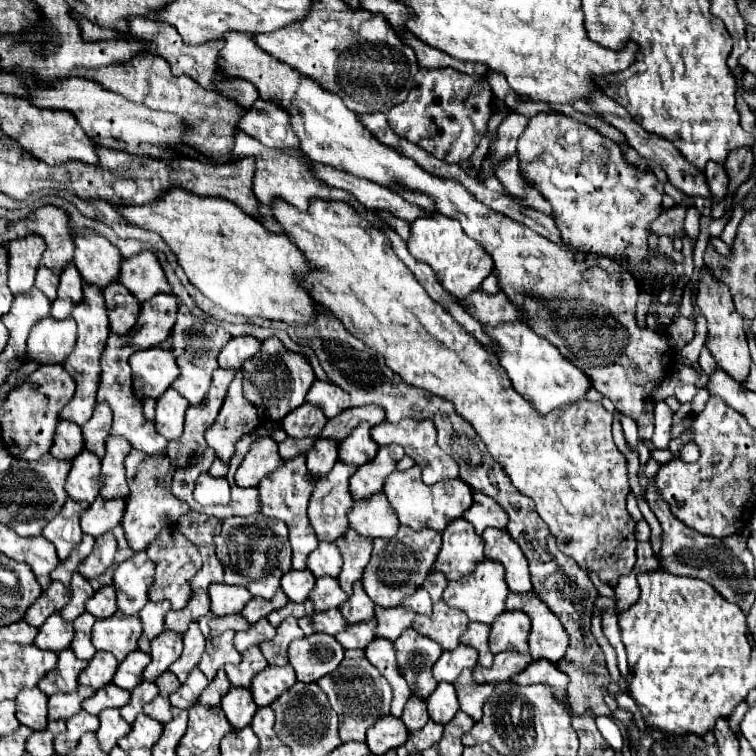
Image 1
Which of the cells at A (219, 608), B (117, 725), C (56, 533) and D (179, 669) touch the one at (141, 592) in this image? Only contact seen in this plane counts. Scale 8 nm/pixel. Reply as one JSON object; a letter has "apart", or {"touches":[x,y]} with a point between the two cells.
{"A":"apart","B":"apart","C":"apart","D":"apart"}

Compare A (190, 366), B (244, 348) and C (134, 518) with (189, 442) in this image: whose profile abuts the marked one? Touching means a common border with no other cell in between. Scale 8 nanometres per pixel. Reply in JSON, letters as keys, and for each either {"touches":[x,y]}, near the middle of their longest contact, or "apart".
{"A":{"touches":[207,390]},"B":{"touches":[228,368]},"C":{"touches":[171,460]}}

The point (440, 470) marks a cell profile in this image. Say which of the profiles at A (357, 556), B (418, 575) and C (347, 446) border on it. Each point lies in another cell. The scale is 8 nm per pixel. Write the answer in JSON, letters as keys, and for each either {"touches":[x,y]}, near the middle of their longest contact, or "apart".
{"A":"apart","B":"apart","C":{"touches":[372,437]}}

